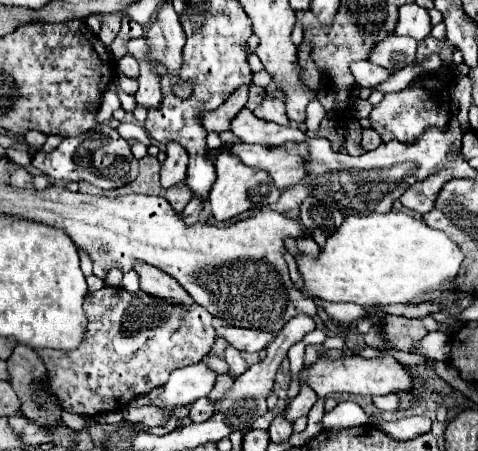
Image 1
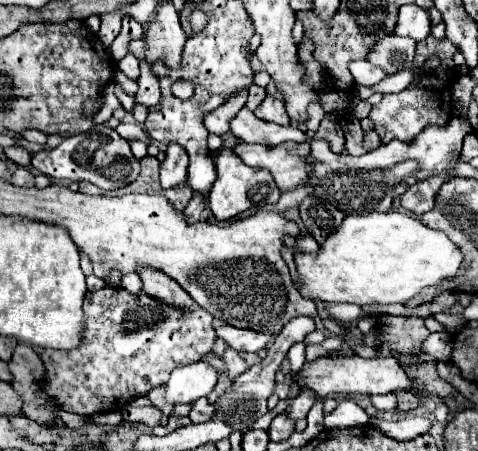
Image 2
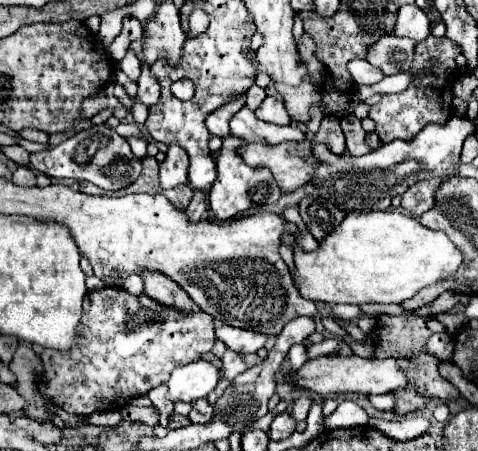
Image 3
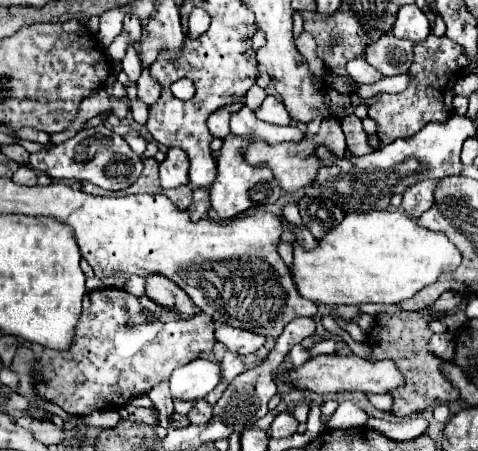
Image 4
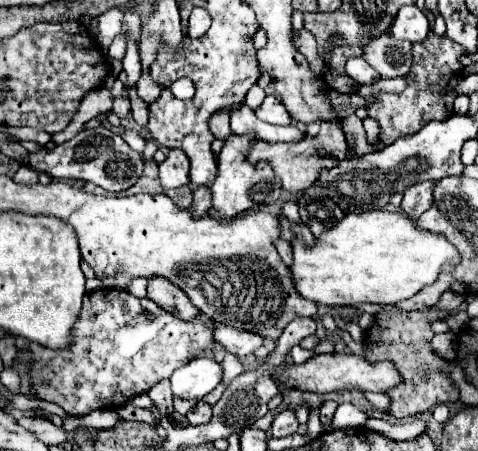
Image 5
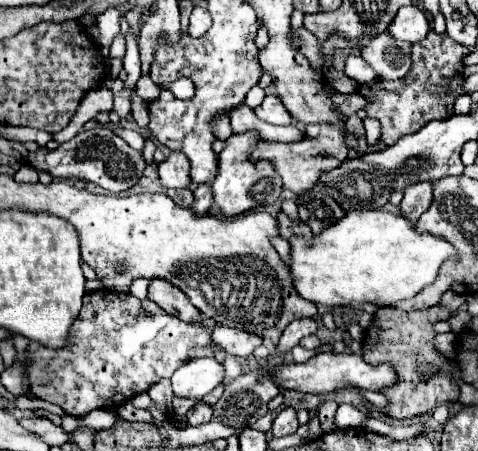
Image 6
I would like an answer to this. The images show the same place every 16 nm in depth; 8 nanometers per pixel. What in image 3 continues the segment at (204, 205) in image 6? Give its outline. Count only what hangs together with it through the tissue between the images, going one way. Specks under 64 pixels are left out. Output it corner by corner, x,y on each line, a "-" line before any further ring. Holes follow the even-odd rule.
194,190
194,198
190,202
190,208
186,210
192,222
198,222
202,214
208,210
208,192
204,190

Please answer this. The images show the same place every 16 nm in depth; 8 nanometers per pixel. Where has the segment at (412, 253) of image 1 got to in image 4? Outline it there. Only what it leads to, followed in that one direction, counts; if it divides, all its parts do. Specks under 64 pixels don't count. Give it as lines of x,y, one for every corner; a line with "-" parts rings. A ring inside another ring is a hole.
372,210
372,212
352,212
346,214
344,220
332,228
332,232
324,232
320,240
316,240
314,250
306,250
300,242
294,240
294,264
292,278
302,298
308,298
316,304
398,304
406,298
412,298
424,286
430,286
438,280
444,270
454,270
462,256
458,248
442,234
420,228
414,218
404,212
388,212
388,210

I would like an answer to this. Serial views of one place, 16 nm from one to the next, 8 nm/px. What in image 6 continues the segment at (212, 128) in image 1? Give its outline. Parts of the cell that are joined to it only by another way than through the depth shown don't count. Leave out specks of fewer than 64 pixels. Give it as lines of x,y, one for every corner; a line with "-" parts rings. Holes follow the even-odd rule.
224,114
222,118
218,118
216,122
214,122
214,134
216,134
216,138
218,140
228,140
228,136
232,136
232,128
230,128
230,120
228,120
228,114

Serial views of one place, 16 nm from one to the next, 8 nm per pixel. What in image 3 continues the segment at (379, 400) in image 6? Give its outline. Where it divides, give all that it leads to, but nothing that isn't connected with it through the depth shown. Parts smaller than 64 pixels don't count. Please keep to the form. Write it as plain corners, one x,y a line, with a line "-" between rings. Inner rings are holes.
391,393
383,395
369,395
369,399
372,405
381,411
392,410
395,404
395,398

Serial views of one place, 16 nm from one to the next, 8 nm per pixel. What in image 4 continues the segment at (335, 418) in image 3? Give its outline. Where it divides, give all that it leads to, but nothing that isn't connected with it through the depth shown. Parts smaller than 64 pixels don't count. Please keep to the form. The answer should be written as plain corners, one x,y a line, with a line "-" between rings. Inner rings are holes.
345,401
338,405
334,414
327,421
332,430
358,428
365,426
368,415
352,402

